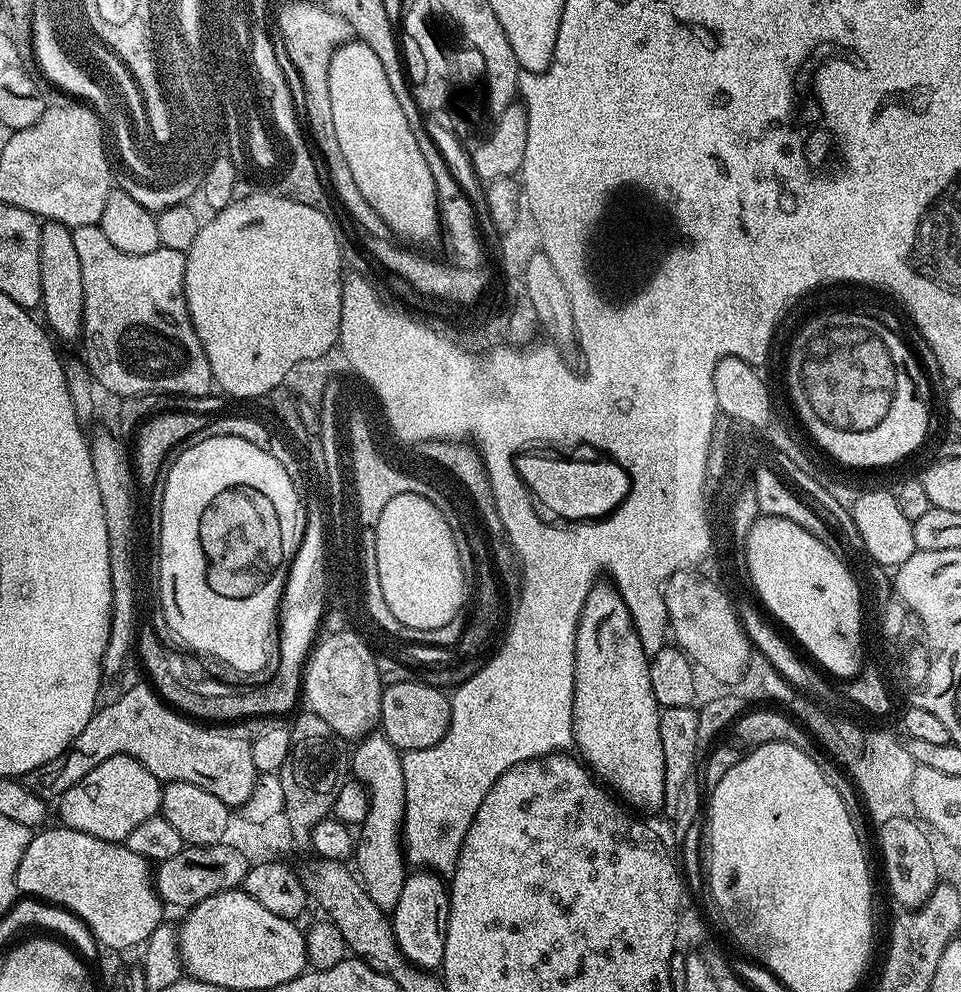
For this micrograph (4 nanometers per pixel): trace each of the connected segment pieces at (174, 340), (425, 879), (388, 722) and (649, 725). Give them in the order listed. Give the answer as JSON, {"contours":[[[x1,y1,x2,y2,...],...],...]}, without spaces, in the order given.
{"contours":[[[84,225,72,229,72,237,74,238,74,250,78,254,78,263,82,266,82,294,84,295,84,331,82,333,82,345,84,344,83,359,86,361,88,371,91,372,92,379,107,389,112,390,114,394,121,398,125,396,141,396,147,392,168,392,171,396,207,396,213,391,214,381,212,379,212,371,210,370,210,362,206,358,206,350,202,350,202,342,198,338,198,334,194,330,194,326,190,322,190,314,186,306,186,294,184,293,184,279,186,278,186,255,178,250,170,250,169,248,155,248,150,250,150,254,122,254,122,250,118,250,118,246,114,246,110,242,110,238,106,238,106,234,102,234,102,230,97,225]],[[418,870,408,874,398,904,390,912,393,936,409,964,416,969,436,970,443,965,446,954,446,926,450,888,431,870]],[[416,680,401,682,383,689,378,728,401,753,426,750,442,742,442,738,448,733,451,713,452,702,447,691,439,692]],[[597,583,584,603,576,631,572,741,579,759,629,809,637,808,632,809,637,813,659,813,666,794,666,762,662,762,660,733,662,709,650,687,649,659,620,593,611,583]]]}

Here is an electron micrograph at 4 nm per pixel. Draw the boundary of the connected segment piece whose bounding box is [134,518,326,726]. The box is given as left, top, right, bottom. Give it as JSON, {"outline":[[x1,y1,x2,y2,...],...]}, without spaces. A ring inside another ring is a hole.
{"outline":[[307,518,304,525,304,537,288,578,284,585,282,603,278,609,278,631,280,633,280,665,275,674,264,684,248,686,236,690,227,700,224,696,207,696,204,692,195,692,187,688,174,673,168,669,168,652,162,641,156,637,152,628,141,627,134,645,135,655,140,655,140,664,149,676,151,687,165,704,196,722,207,722,212,726,232,726,235,720,244,720,247,716,264,716,260,718,280,718,296,704,296,692,302,688,302,673,305,663,318,640,322,617,326,612,324,571,321,567,321,527,316,518]]}

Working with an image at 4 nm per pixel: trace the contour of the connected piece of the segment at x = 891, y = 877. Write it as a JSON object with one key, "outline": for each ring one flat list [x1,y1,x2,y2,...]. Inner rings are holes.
{"outline":[[908,817,886,820,879,825,878,830,886,880,893,898,903,909,919,908,940,882,929,845,928,832,917,819]]}

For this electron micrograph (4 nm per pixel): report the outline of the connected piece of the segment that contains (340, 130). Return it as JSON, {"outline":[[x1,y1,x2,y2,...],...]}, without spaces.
{"outline":[[359,39,344,43,332,56,329,66,329,82,326,85,327,99,330,101,330,113,334,122,334,130,338,134,338,146,346,158,346,166,350,166,350,174,354,174,354,182,358,182,358,190,362,190,362,198,374,206,374,210,384,219,385,229,389,233,397,232,416,244,424,244,441,235,440,211,436,205,436,188,426,157,418,146,415,130,403,113,391,80,387,77,383,63,370,46]]}

